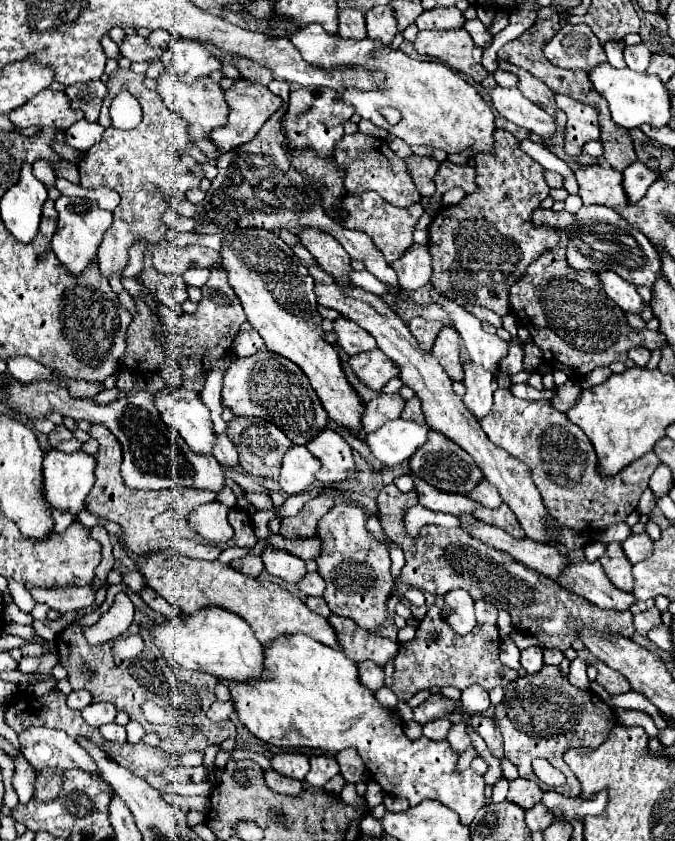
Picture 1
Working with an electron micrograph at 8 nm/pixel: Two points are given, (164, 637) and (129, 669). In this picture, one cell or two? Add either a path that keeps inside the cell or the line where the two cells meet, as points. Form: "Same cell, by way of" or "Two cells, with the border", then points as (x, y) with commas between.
Two cells, with the border (169, 621), (166, 625), (153, 627), (151, 635), (153, 635), (156, 646), (162, 649), (163, 657), (166, 657), (169, 663), (188, 670)

